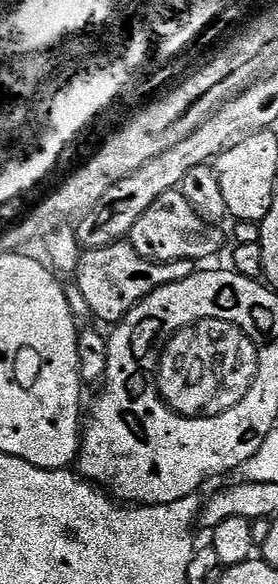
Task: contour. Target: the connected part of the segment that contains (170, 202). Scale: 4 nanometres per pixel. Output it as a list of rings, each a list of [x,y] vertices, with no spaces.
[[[178,189],[165,192],[145,208],[137,224],[133,224],[129,241],[133,249],[150,262],[176,262],[189,260],[202,263],[202,258],[211,258],[223,246],[223,234],[218,225],[212,224],[199,215],[198,211],[185,200]]]

